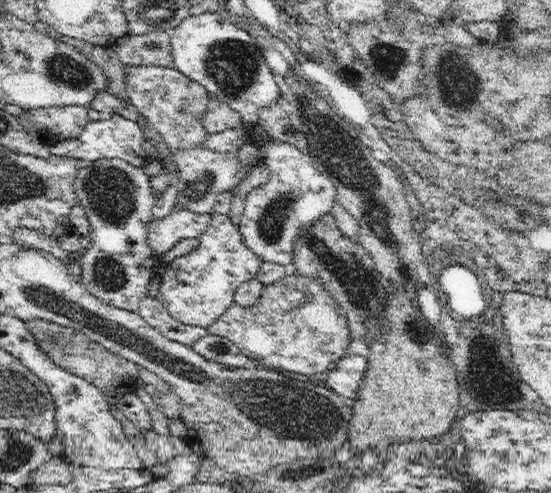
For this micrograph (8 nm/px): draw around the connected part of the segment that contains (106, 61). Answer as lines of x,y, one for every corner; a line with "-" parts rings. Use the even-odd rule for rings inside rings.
61,35
59,40
77,48
89,60
103,67
103,70
105,70
111,80
110,87
114,90
111,92
117,94
121,99
126,98
124,80
121,79
123,67
121,67
121,60
115,48
97,46
79,38
71,38
70,36

